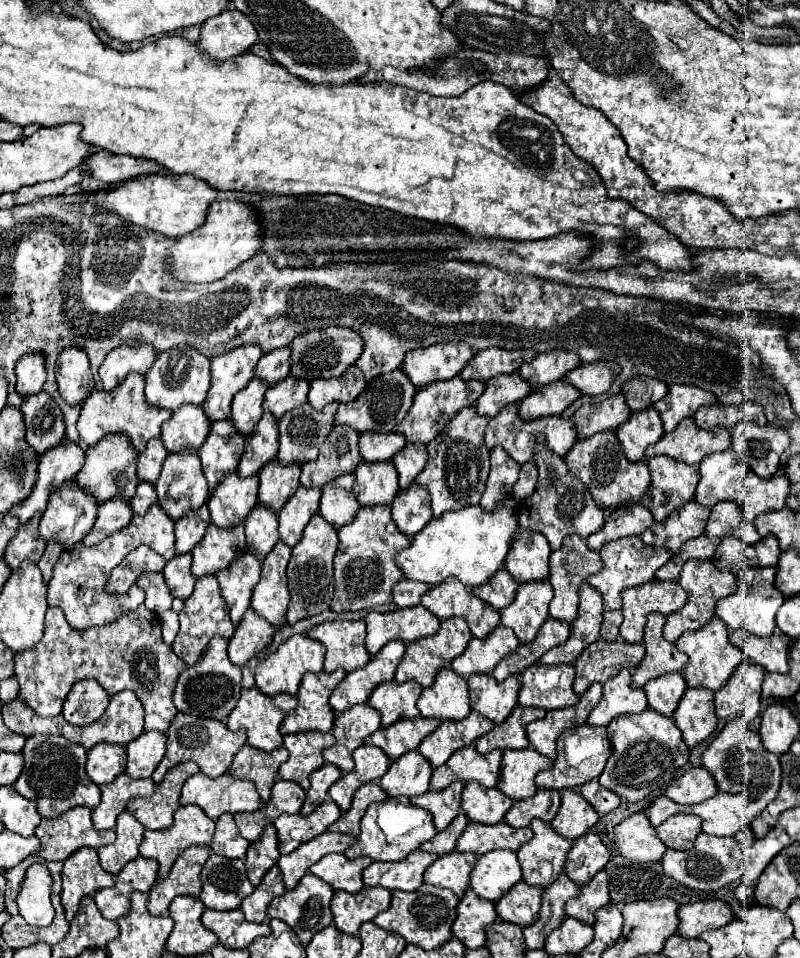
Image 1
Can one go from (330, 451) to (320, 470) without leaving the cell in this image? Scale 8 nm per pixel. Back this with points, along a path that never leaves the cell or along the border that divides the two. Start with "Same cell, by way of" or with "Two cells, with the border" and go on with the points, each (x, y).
Same cell, by way of (333, 464)

